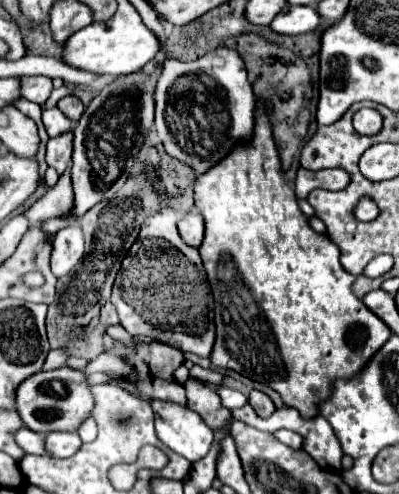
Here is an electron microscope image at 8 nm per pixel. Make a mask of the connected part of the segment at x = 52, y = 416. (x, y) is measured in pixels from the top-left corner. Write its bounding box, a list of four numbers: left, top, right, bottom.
[16,366,94,432]

